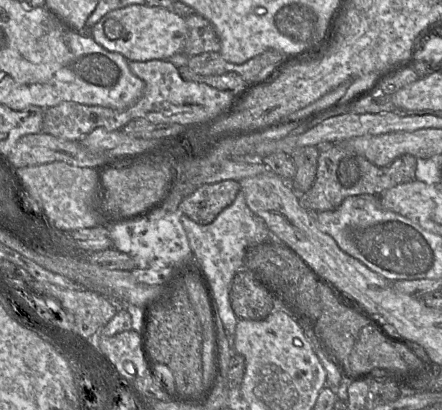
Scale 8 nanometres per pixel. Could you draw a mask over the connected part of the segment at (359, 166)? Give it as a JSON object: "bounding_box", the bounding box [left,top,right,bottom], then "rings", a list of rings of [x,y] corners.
{"bounding_box":[298,142,417,212],"rings":[[[346,142],[321,143],[317,147],[319,156],[316,179],[308,191],[298,193],[299,203],[309,212],[332,211],[339,207],[347,197],[355,195],[378,196],[399,184],[416,180],[417,158],[412,155],[402,155],[388,166],[378,167],[356,153]]]}

